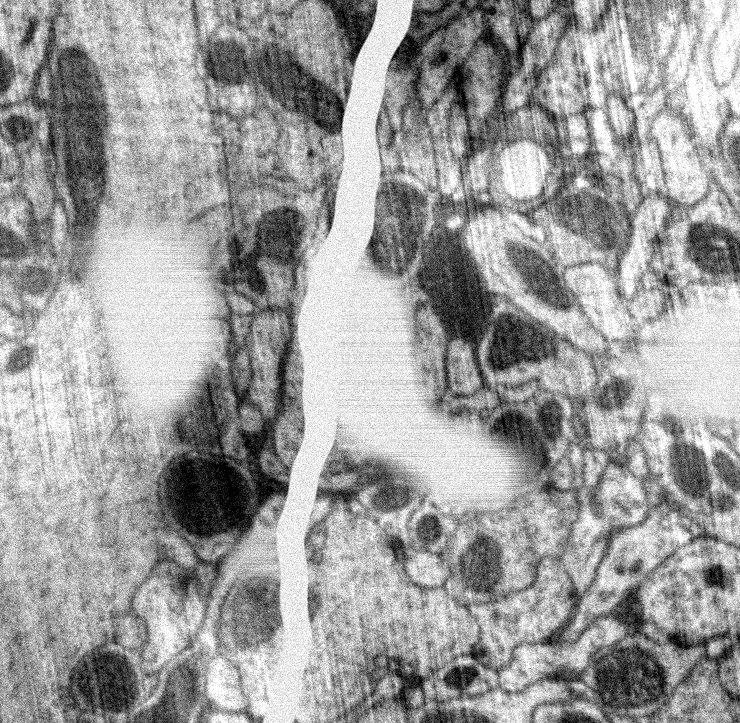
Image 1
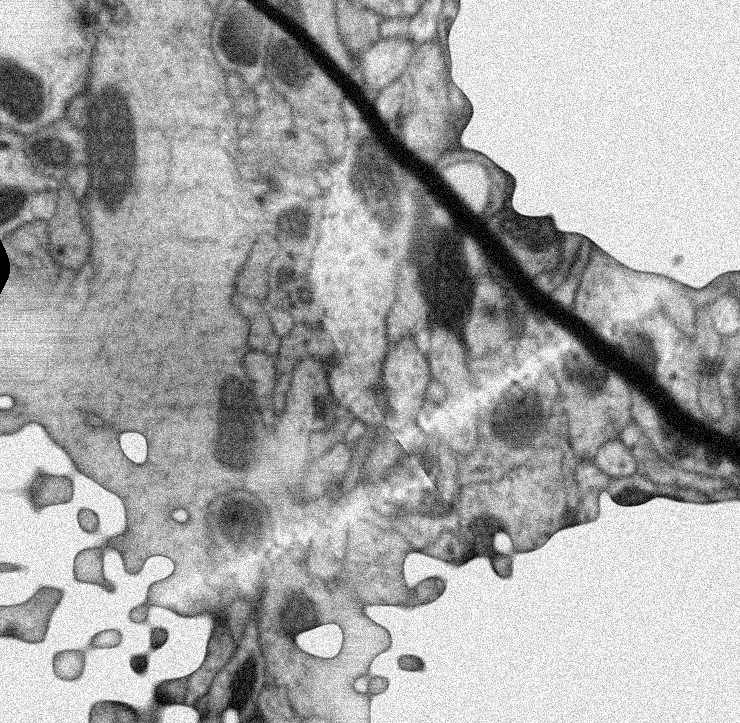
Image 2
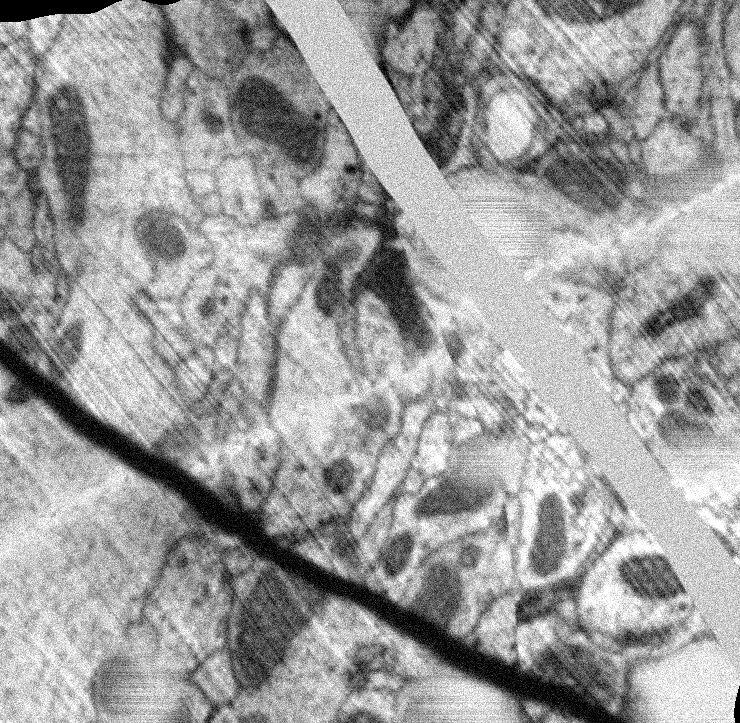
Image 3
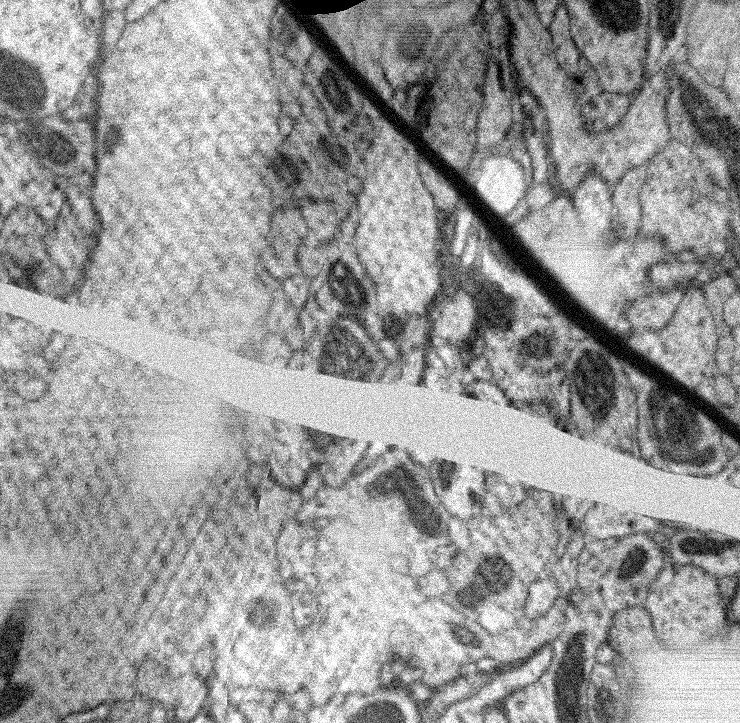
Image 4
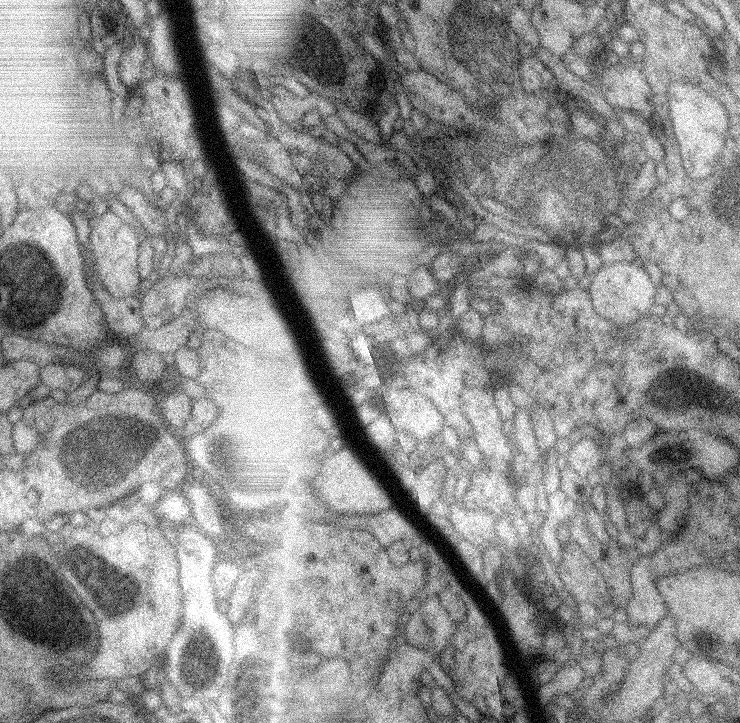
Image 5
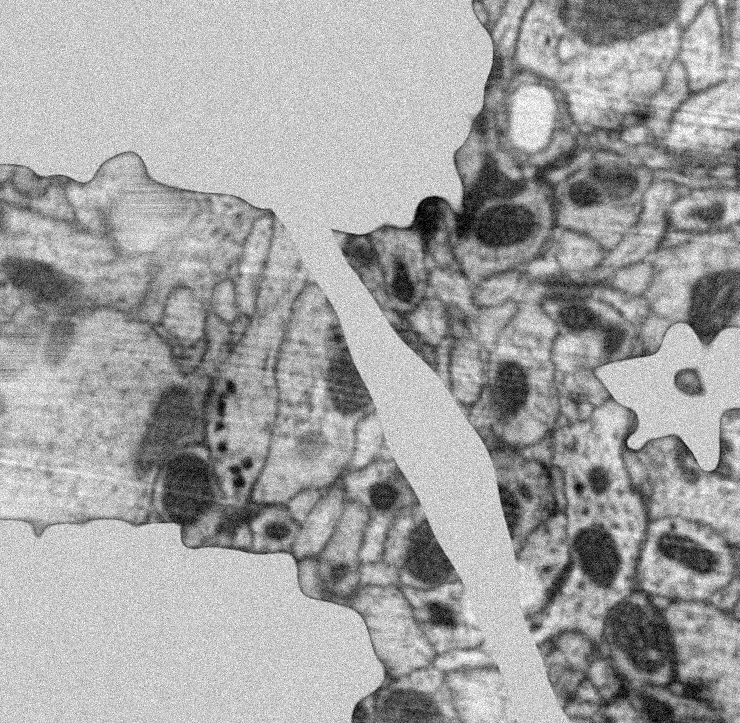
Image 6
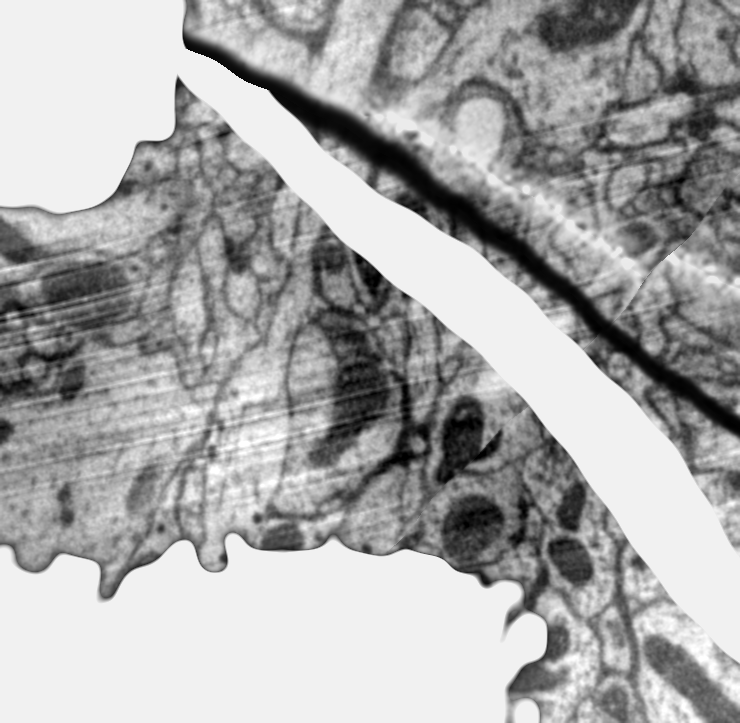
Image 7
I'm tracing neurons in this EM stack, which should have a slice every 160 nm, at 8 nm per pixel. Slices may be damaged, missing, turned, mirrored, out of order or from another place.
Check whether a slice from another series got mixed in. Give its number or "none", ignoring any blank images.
5

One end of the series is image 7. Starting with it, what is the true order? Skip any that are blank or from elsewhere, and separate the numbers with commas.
7, 6, 3, 1, 2, 4

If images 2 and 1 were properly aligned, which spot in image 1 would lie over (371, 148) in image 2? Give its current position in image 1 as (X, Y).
(394, 182)

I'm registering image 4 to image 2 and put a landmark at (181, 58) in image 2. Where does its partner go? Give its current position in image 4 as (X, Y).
(212, 63)

